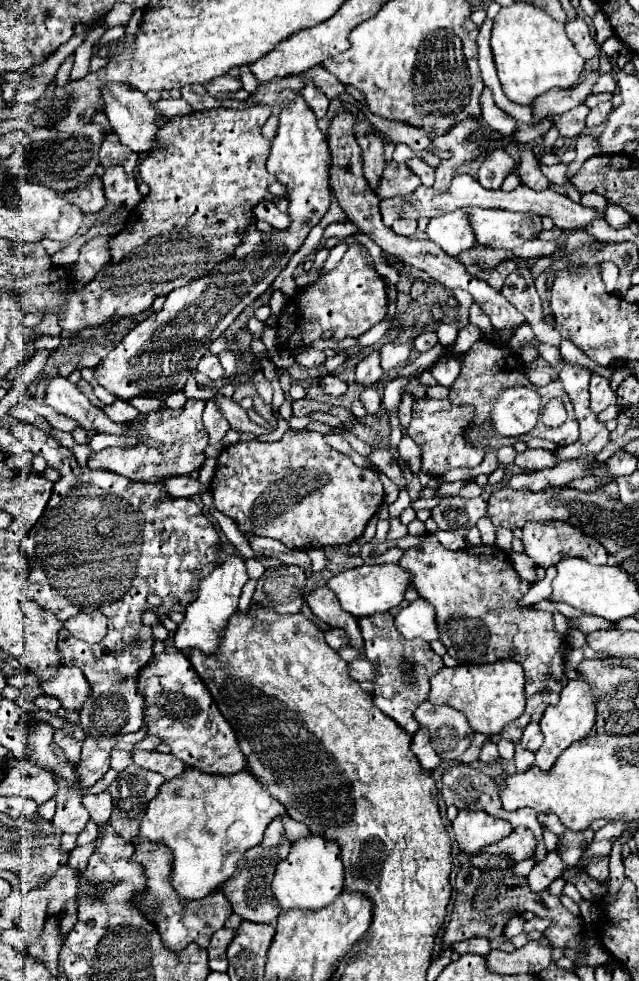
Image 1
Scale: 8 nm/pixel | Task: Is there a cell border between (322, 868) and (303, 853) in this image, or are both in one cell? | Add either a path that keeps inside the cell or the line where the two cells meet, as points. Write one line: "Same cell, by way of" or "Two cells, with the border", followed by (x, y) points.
Same cell, by way of (313, 860)

